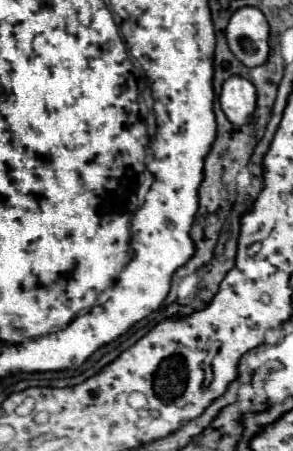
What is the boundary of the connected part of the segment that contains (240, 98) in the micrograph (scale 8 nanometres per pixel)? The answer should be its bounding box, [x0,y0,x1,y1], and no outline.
[219,75,255,125]

